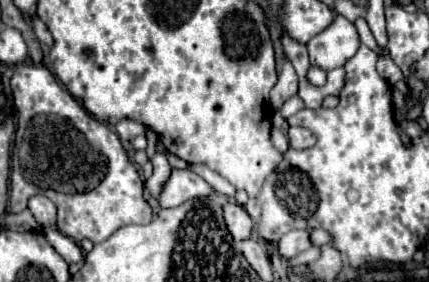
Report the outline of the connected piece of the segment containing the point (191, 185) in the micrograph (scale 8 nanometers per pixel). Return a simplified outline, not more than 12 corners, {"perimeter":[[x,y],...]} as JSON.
{"perimeter":[[173,170],[159,204],[175,208],[215,190],[191,170]]}

